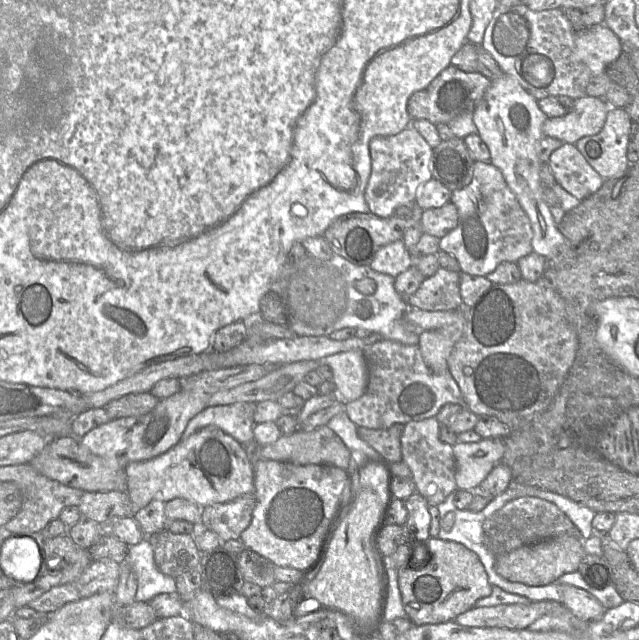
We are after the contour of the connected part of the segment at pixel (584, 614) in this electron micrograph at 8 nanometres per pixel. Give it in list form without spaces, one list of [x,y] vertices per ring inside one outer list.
[[[558,584],[558,587],[561,590],[561,603],[582,623],[595,621],[606,611],[604,606],[586,590],[567,584]]]

